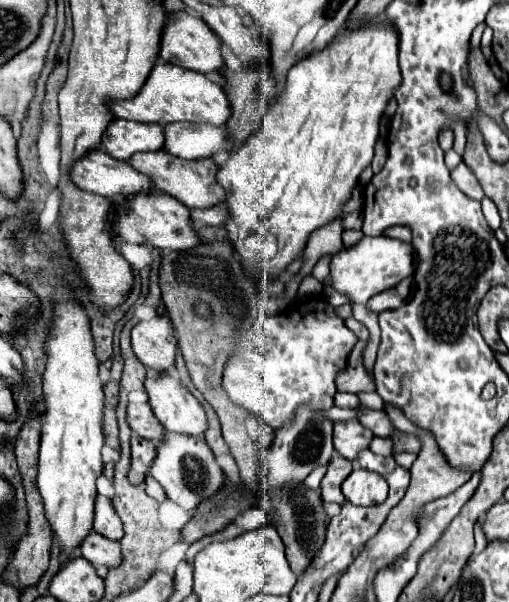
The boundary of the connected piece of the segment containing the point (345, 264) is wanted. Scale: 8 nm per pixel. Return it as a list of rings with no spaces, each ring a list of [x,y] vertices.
[[[364,236],[356,246],[342,248],[332,256],[330,264],[330,282],[338,292],[344,292],[352,302],[366,304],[372,296],[394,288],[400,280],[408,278],[416,270],[416,250],[410,242],[394,240],[388,236]]]

